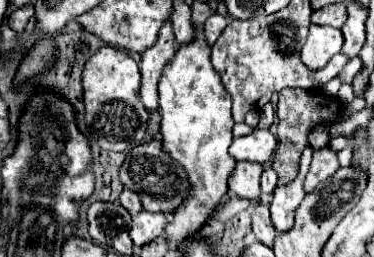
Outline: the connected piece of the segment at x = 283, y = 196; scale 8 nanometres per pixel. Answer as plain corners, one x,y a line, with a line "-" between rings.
305,149
303,157
301,157
301,171
297,175
297,179
293,183
289,183
287,187
279,187
273,193
273,201
271,201
271,221
277,229
277,233
285,233
287,229
291,229
293,225
293,213
297,209
297,205
303,201
305,191
303,191
303,179
307,175
309,163
311,163
311,153
313,149

